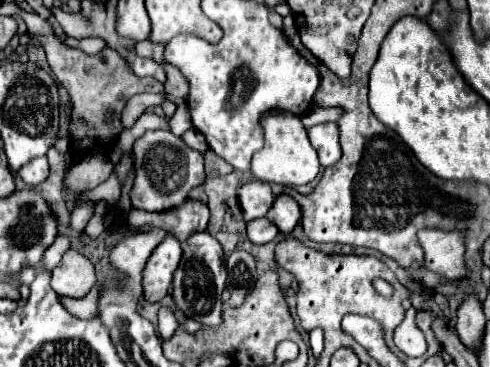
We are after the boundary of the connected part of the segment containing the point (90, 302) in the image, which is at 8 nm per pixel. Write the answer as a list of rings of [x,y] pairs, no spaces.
[[[95,286],[81,299],[59,296],[60,303],[73,316],[88,320],[93,318],[98,311],[97,307],[98,288]]]

